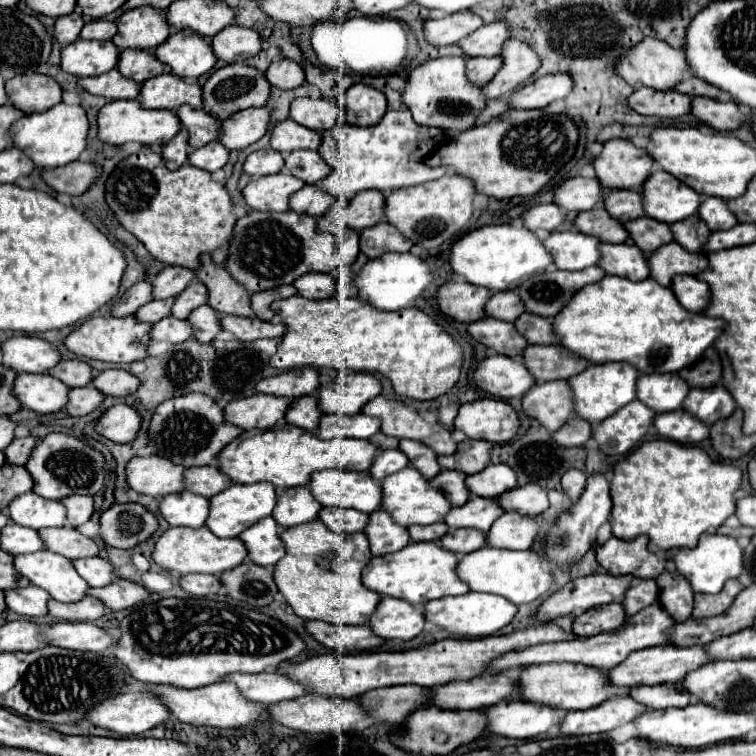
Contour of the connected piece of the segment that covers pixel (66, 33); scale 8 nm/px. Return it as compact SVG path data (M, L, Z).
M73 11L71 15L63 15L55 21L55 29L53 29L53 37L61 43L61 45L69 45L73 41L79 39L83 27L83 17L81 11Z

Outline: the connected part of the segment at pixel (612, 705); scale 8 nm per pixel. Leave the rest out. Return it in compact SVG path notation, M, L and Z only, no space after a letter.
M615 697L615 701L603 701L603 705L597 705L589 711L567 711L563 715L563 725L559 725L559 731L563 735L607 733L633 721L645 711L647 707L633 701L631 697Z

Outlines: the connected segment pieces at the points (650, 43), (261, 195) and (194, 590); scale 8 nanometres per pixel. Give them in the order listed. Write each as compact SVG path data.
M645 37L639 45L633 45L631 49L627 49L627 53L623 53L623 57L619 57L619 65L615 65L615 71L619 71L619 75L633 87L645 85L657 91L669 91L683 79L683 75L689 73L689 67L681 49L673 49L665 41Z
M287 173L265 175L253 179L241 193L245 203L257 211L287 211L289 197L305 183Z
M181 575L179 587L193 597L205 597L219 591L221 581L215 575Z

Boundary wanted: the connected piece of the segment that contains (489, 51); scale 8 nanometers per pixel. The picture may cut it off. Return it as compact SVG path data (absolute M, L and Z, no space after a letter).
M495 21L479 27L471 37L463 37L459 47L467 57L493 57L501 51L501 45L507 41L509 31L503 21Z

